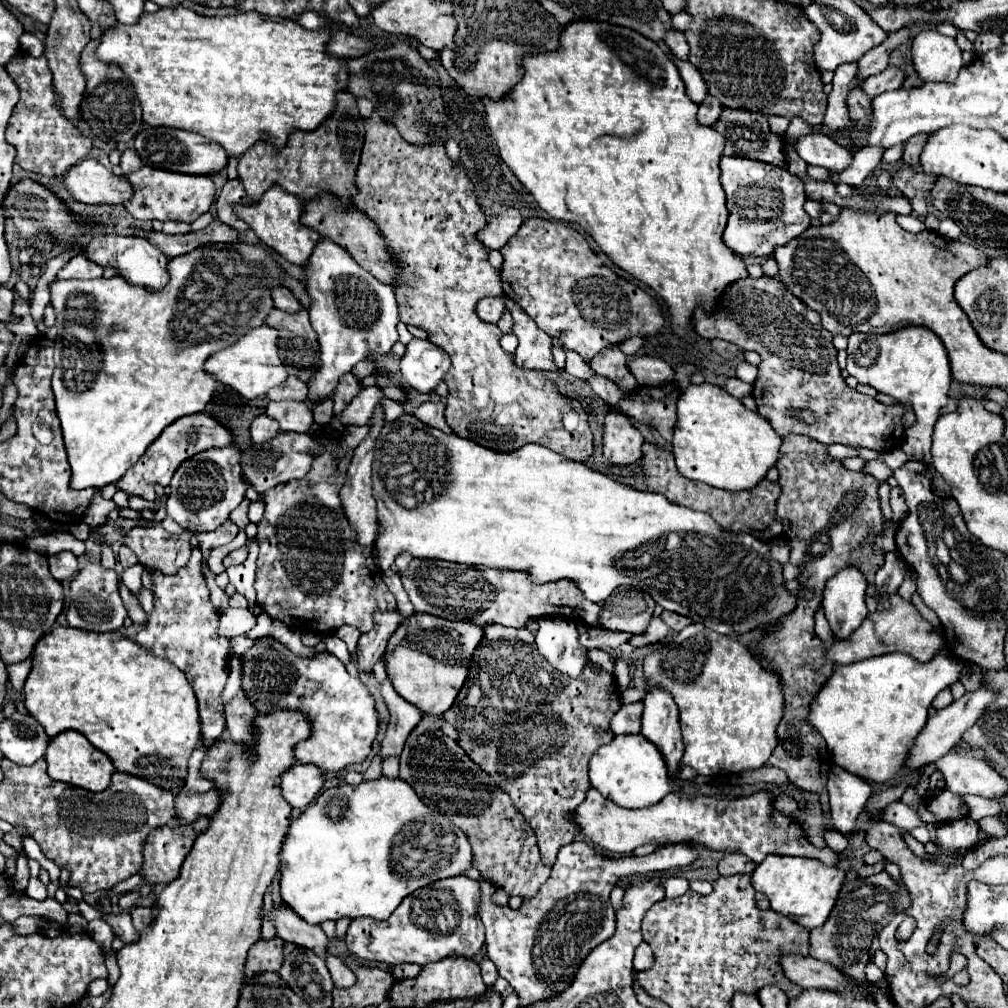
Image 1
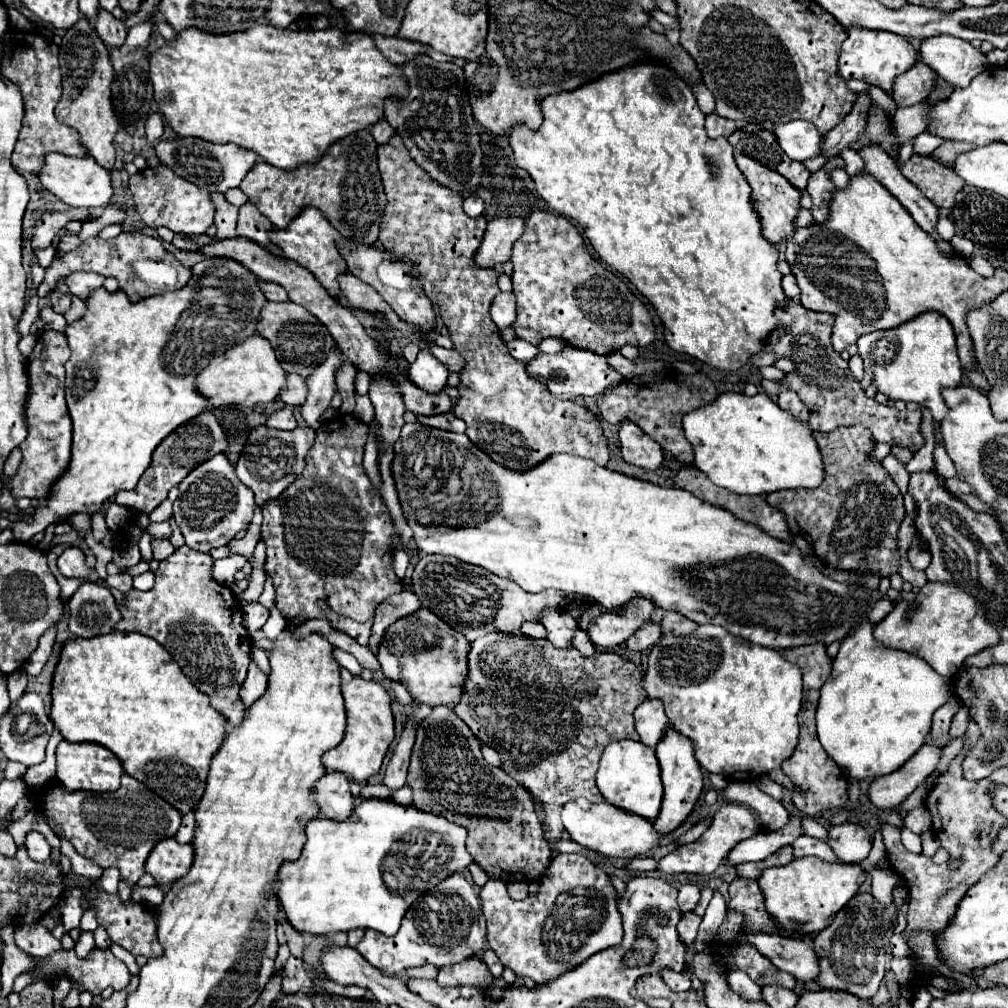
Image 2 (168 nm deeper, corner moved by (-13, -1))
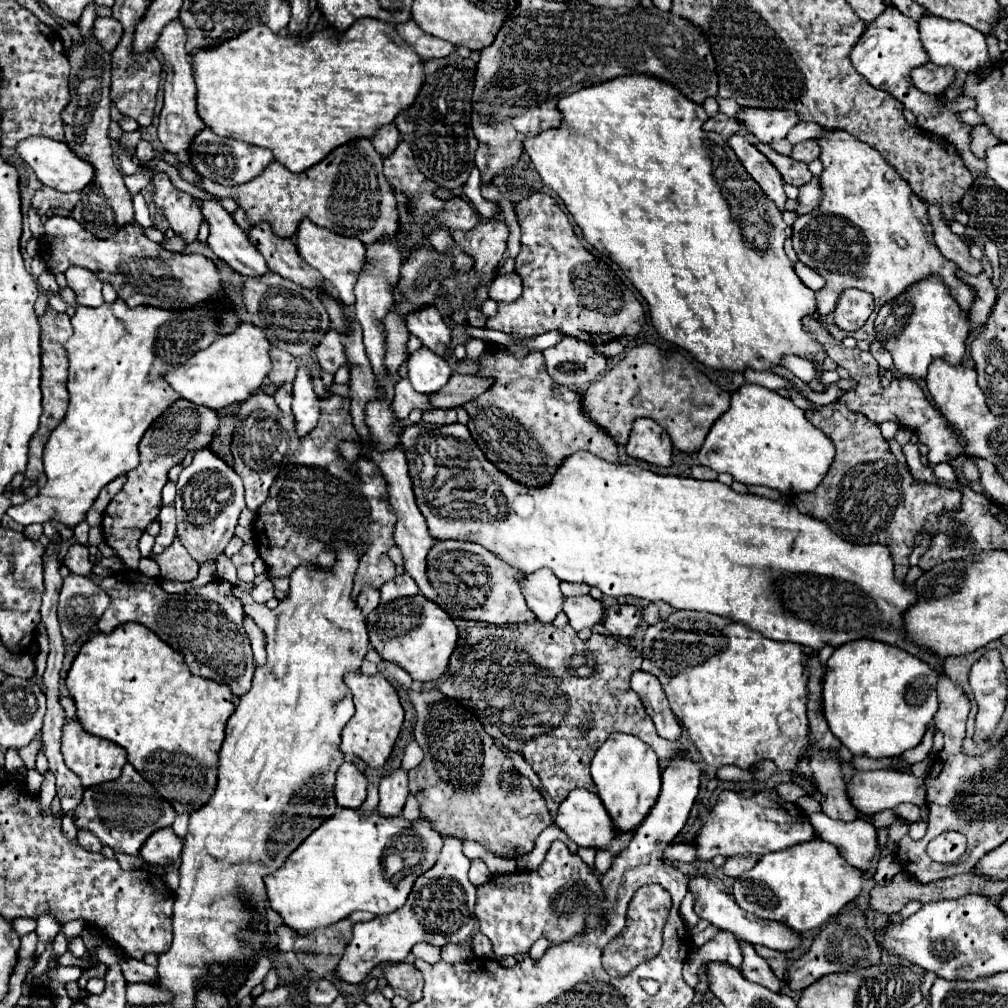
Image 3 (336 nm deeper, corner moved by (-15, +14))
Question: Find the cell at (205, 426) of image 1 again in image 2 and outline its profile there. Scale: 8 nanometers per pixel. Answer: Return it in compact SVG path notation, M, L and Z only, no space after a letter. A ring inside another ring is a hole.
M204 411L200 415L196 415L194 419L186 421L184 425L176 427L152 453L152 463L150 467L144 471L142 479L138 481L138 487L132 491L120 491L114 501L126 509L130 509L132 513L152 513L166 497L168 491L178 485L188 473L190 469L194 469L196 465L208 461L210 457L222 453L228 447L226 435L222 431L222 427L218 425L218 421L214 419L212 411Z

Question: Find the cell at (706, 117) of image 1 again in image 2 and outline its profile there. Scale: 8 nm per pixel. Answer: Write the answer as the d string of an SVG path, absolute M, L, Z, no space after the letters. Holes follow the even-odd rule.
M712 113L712 115L706 117L706 131L708 131L708 137L710 137L710 139L728 137L728 135L732 135L736 129L738 129L736 121L722 119L722 117L716 115L716 113Z

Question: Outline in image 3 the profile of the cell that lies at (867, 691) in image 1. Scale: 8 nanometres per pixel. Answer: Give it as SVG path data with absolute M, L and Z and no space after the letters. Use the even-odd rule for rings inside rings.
M852 640L834 650L826 662L824 676L824 716L832 734L854 754L868 758L900 756L902 752L920 744L930 720L938 710L938 684L940 674L924 660L904 652L902 648L888 646L878 640Z

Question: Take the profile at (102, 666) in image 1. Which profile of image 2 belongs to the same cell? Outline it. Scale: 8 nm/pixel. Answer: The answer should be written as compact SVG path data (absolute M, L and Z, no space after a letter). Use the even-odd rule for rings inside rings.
M112 631L92 639L68 641L52 681L50 717L66 741L98 743L110 749L130 777L144 783L182 815L196 809L206 789L210 761L226 737L226 719L212 709L208 695L200 693L186 679L178 663L158 641L140 633Z

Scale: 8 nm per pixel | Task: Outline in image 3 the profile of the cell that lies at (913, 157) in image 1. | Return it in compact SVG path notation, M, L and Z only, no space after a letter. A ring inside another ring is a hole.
M974 126L974 128L972 128L970 150L972 150L974 156L982 158L984 152L986 152L986 148L990 148L990 146L994 146L994 144L998 144L998 140L988 132L986 126Z

